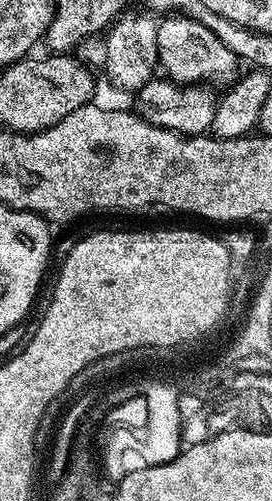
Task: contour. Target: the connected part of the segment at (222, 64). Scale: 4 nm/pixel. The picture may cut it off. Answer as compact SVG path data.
M182 16L165 17L159 21L157 30L157 54L165 77L179 86L196 86L216 82L221 86L234 83L238 77L239 61L216 34L191 19Z

